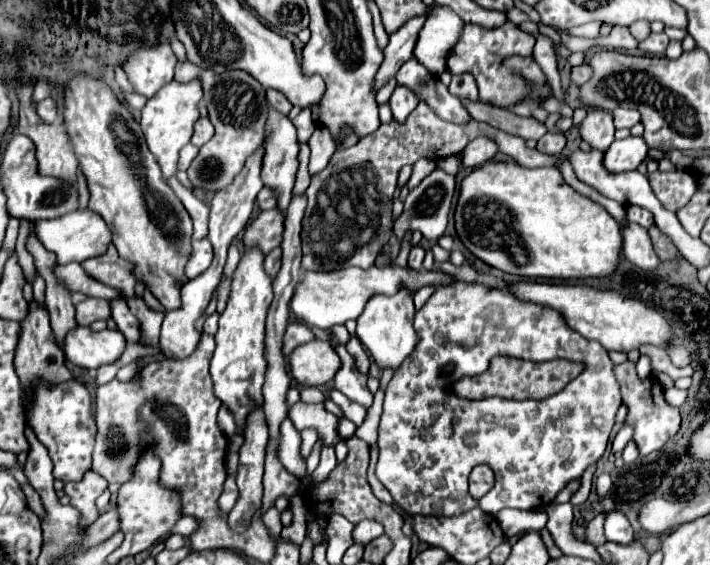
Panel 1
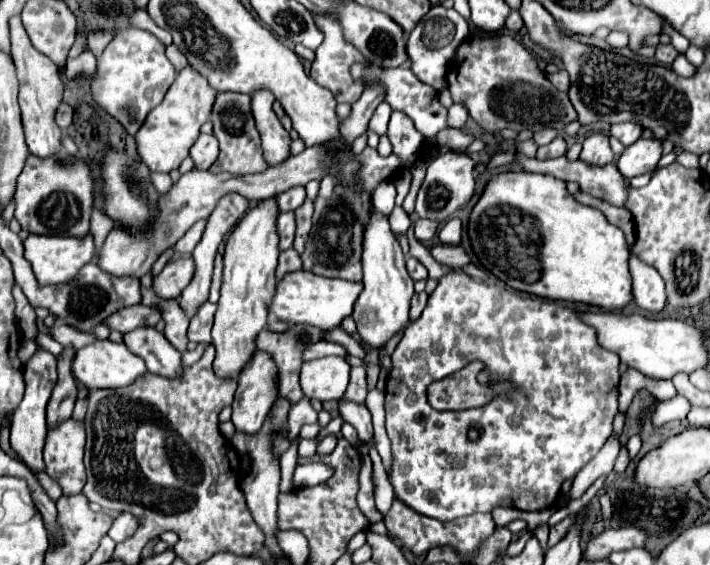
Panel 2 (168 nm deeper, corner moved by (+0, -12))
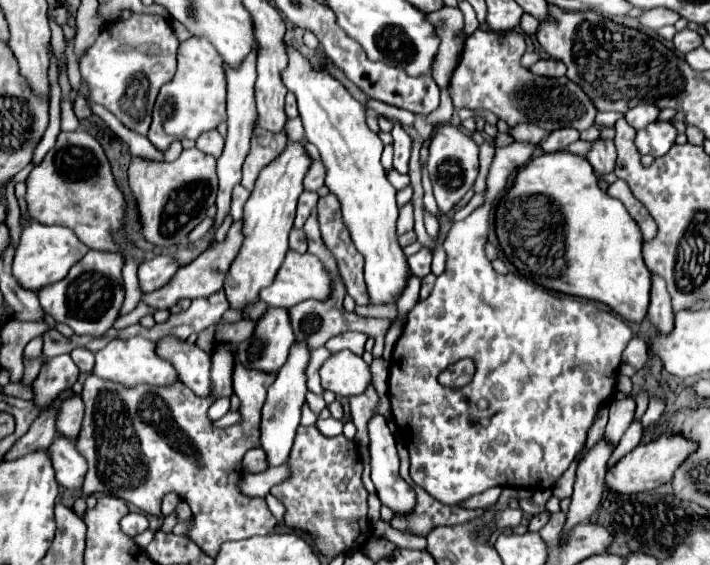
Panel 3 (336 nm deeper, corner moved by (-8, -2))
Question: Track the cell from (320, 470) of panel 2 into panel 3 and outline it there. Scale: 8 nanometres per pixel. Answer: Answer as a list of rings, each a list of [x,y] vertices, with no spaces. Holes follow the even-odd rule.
[[[288,464],[278,466],[276,470],[266,470],[260,474],[244,474],[244,478],[240,480],[240,490],[244,490],[244,494],[248,496],[266,496],[270,492],[272,486],[284,482],[290,474]]]

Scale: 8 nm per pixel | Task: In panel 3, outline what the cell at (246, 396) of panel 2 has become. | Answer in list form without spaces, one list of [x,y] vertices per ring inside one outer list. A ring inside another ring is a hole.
[[[268,308],[268,312],[258,320],[252,338],[238,344],[238,360],[248,370],[278,374],[288,360],[292,342],[294,334],[288,326],[288,310]]]

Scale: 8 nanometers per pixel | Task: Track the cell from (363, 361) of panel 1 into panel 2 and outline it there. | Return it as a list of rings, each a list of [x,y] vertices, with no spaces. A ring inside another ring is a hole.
[[[352,368],[350,384],[348,384],[348,390],[342,396],[342,400],[364,404],[364,400],[366,400],[366,370],[364,368]]]

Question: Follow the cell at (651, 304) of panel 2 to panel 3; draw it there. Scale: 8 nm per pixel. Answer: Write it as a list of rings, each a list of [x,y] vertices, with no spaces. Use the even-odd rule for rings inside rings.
[[[652,274],[652,290],[650,290],[648,318],[656,324],[656,328],[660,332],[672,330],[674,310],[672,310],[672,304],[670,304],[670,294],[666,290],[664,278],[660,278],[658,274]]]

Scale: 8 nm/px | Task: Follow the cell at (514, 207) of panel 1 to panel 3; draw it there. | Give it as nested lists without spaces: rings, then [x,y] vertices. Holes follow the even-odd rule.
[[[542,154],[518,168],[512,186],[496,204],[498,244],[516,270],[538,286],[608,304],[630,322],[642,322],[650,302],[650,270],[642,260],[642,234],[626,208],[598,188],[598,178],[584,156]]]

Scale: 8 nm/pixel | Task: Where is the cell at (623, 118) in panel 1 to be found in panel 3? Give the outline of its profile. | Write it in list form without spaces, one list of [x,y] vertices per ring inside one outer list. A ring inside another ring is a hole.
[[[636,106],[626,112],[626,120],[632,128],[644,130],[648,124],[652,124],[658,118],[658,112],[660,110],[656,110],[656,106]]]

